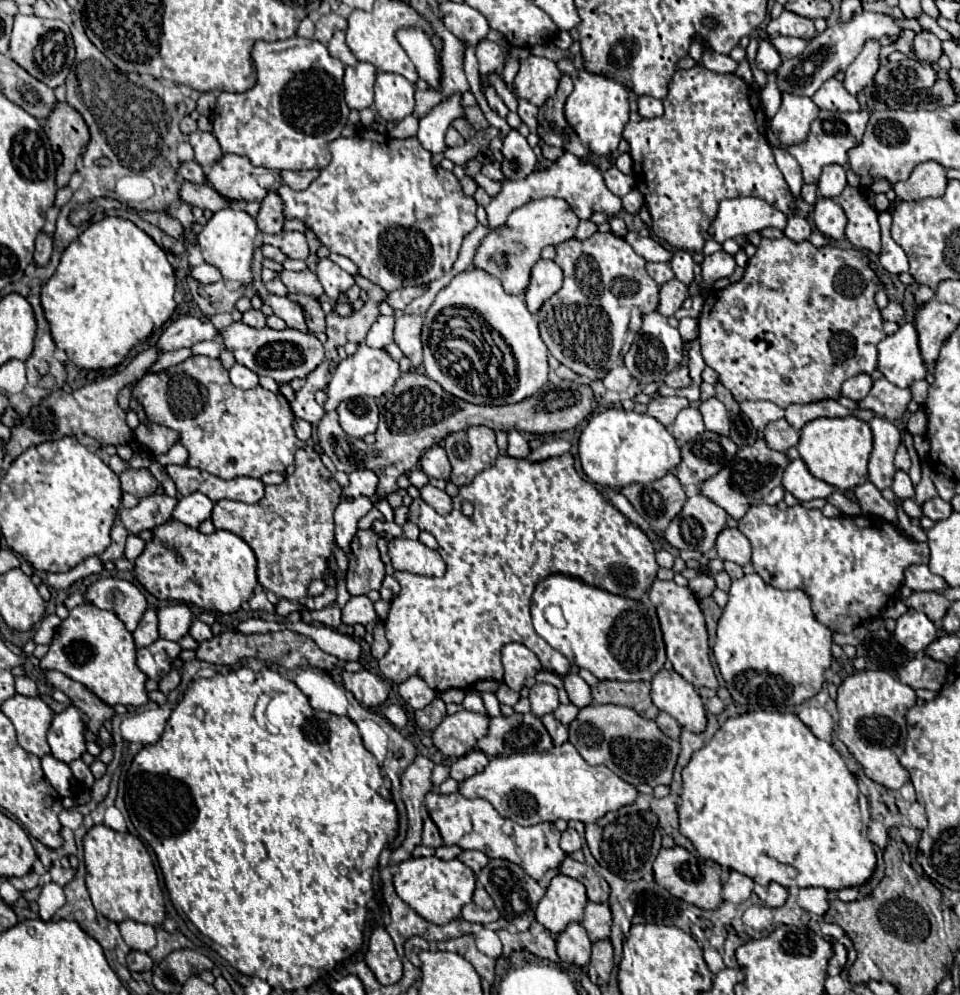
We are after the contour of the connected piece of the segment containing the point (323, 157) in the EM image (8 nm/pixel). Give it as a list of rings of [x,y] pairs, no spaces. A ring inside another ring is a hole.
[[[296,35],[274,43],[256,41],[252,59],[258,73],[256,85],[246,93],[220,93],[212,111],[212,135],[218,139],[220,149],[224,153],[248,157],[252,165],[262,165],[274,171],[324,169],[330,163],[328,145],[340,137],[340,131],[346,125],[350,113],[344,101],[342,61],[334,59],[322,43]]]

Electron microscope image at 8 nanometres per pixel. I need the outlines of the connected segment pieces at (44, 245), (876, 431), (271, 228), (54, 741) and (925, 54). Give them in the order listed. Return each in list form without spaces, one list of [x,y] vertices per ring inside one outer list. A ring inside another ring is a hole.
[[[40,233],[34,247],[34,263],[36,265],[48,265],[52,255],[52,239],[46,233]]]
[[[874,417],[868,421],[872,435],[874,435],[874,449],[870,455],[870,465],[868,465],[868,475],[870,481],[882,491],[892,485],[896,467],[894,467],[894,453],[902,441],[898,427],[882,417]]]
[[[268,193],[262,199],[260,211],[256,215],[256,225],[262,233],[282,233],[284,225],[284,211],[282,199],[276,193]]]
[[[74,705],[56,715],[48,731],[48,745],[52,749],[52,757],[62,763],[80,759],[80,755],[86,751],[84,727],[86,723],[80,719],[80,713]]]
[[[934,33],[916,35],[914,43],[912,43],[912,51],[920,61],[926,61],[926,63],[936,63],[940,59],[940,55],[944,53],[942,43]]]

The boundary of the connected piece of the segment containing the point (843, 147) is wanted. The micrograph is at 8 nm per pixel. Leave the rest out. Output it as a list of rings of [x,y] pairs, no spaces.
[[[820,111],[820,115],[812,121],[810,125],[810,133],[804,139],[804,143],[796,143],[796,145],[780,145],[780,141],[768,133],[768,141],[774,147],[780,147],[784,151],[788,151],[800,165],[802,169],[802,177],[804,183],[818,183],[820,171],[824,165],[830,163],[838,163],[838,165],[846,165],[848,163],[848,151],[854,145],[860,145],[864,129],[868,125],[868,113],[866,111],[856,111],[856,113],[840,113],[840,111]]]

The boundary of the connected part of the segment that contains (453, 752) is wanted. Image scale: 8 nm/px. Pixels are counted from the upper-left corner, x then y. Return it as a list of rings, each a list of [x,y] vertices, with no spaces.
[[[466,709],[446,715],[432,731],[434,747],[446,757],[462,757],[474,749],[480,737],[488,733],[488,721],[488,715],[478,715]]]

